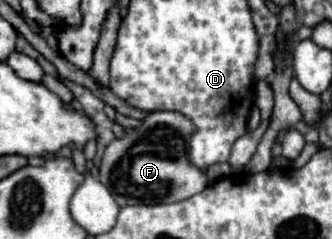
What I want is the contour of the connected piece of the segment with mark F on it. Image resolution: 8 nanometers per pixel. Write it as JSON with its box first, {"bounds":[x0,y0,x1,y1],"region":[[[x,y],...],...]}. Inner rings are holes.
{"bounds":[99,111,209,207],"region":[[[171,111],[149,113],[137,131],[109,143],[101,161],[99,181],[109,189],[119,207],[175,203],[187,199],[209,185],[207,171],[197,169],[197,165],[189,161],[191,135],[193,123],[185,115]]]}

